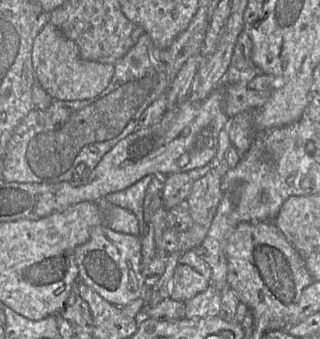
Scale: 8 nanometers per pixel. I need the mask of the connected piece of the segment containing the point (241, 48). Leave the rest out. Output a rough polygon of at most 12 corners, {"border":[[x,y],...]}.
{"border":[[246,30],[237,38],[225,83],[247,83],[263,74],[251,59]]}

